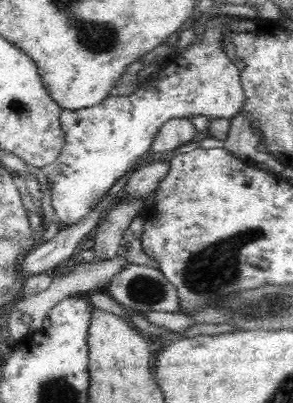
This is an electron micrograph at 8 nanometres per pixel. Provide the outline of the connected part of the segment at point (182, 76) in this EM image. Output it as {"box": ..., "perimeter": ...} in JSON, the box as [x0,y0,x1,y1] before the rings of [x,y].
{"box":[43,20,245,226],"perimeter":[[[208,20],[206,23],[206,30],[204,34],[204,38],[200,43],[196,43],[195,41],[185,49],[181,54],[179,54],[176,58],[176,61],[170,64],[167,64],[166,68],[161,69],[157,75],[151,78],[149,81],[142,82],[143,90],[139,91],[139,94],[132,93],[128,96],[109,96],[105,100],[101,101],[101,104],[96,104],[95,106],[90,106],[89,108],[80,108],[79,110],[67,111],[64,110],[61,112],[61,127],[63,127],[63,131],[65,131],[65,146],[61,148],[61,154],[59,154],[59,158],[53,162],[53,164],[47,164],[47,166],[43,166],[43,173],[48,176],[48,180],[52,182],[51,189],[51,201],[52,206],[55,209],[56,217],[58,221],[62,222],[64,225],[72,226],[82,222],[93,210],[97,207],[97,204],[107,196],[107,192],[113,188],[113,184],[117,184],[117,180],[125,174],[125,172],[129,172],[131,170],[131,166],[145,154],[151,148],[152,142],[156,137],[156,134],[159,132],[159,129],[172,118],[177,117],[189,117],[191,116],[199,116],[203,115],[206,117],[212,118],[231,118],[235,115],[239,114],[239,110],[243,108],[243,104],[245,104],[245,91],[243,91],[243,83],[241,83],[241,71],[239,68],[235,66],[235,64],[227,57],[227,54],[223,50],[223,47],[220,45],[221,34],[223,30],[223,25],[220,21],[212,21]]]}

